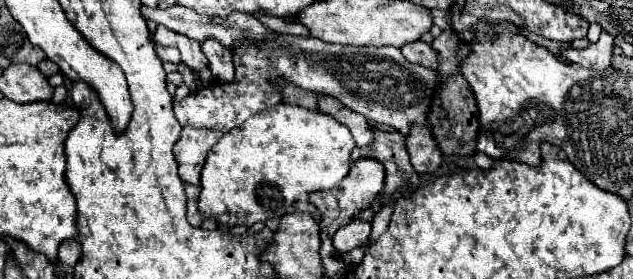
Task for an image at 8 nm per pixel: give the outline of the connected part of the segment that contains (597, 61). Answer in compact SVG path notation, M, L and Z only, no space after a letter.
M603 32L595 44L587 46L585 50L567 48L561 52L561 58L565 58L567 62L577 62L579 66L585 68L605 70L611 66L611 60L613 60L613 36Z

